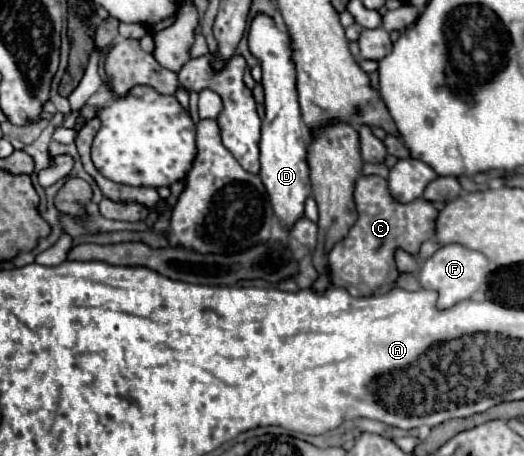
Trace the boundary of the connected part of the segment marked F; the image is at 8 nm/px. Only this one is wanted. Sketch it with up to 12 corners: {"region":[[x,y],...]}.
{"region":[[462,244],[438,248],[420,284],[438,308],[470,298],[488,278],[484,254]]}

